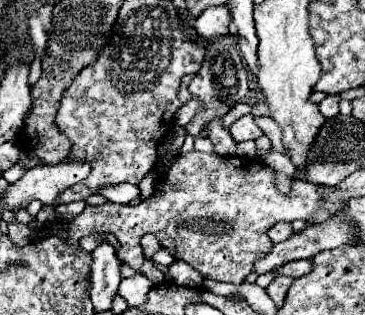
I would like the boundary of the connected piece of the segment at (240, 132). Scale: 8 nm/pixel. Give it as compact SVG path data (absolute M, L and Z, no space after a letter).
M244 115L244 117L240 117L238 121L234 121L232 125L230 125L230 135L234 137L234 141L238 143L238 141L248 141L248 139L258 139L260 135L264 135L260 129L258 129L258 125L256 125L256 121L254 121L254 115Z

